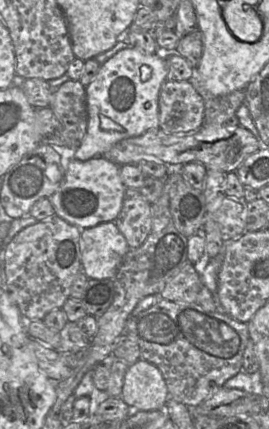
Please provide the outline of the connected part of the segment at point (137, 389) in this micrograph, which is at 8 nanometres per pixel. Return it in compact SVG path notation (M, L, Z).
M141 358L128 367L122 398L131 410L155 411L166 407L169 393L160 370Z

